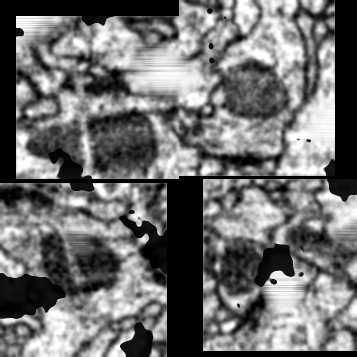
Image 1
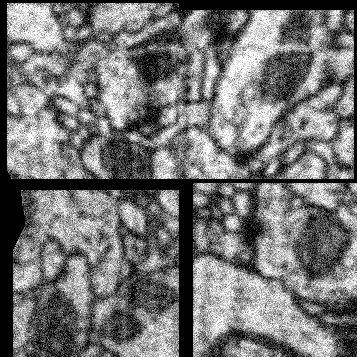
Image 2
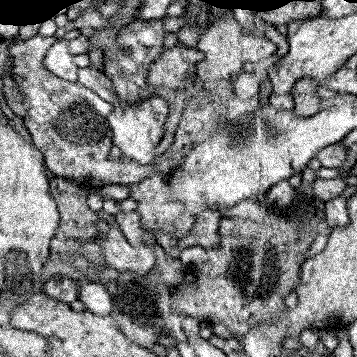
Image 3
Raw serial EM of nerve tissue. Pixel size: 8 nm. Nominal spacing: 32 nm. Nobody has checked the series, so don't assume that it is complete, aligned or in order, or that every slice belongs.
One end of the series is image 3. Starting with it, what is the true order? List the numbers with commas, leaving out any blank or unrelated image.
3, 2, 1

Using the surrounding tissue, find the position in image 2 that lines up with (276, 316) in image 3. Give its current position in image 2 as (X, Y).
(89, 50)

